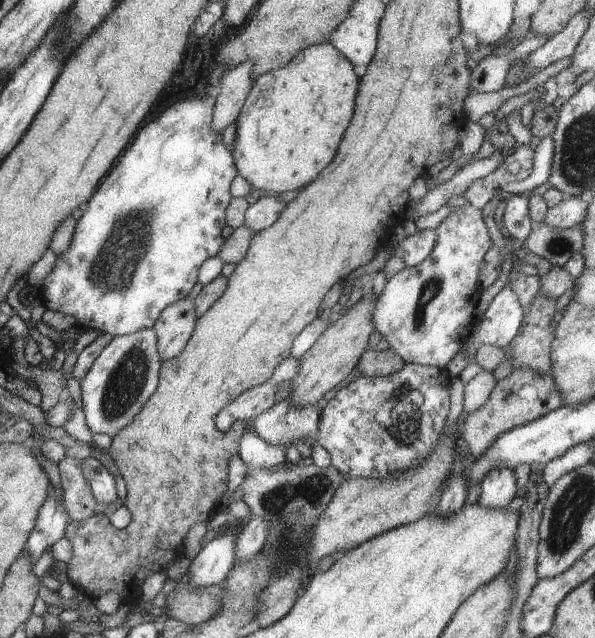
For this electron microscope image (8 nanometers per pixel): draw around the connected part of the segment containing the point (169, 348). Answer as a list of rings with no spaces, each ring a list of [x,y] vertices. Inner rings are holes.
[[[186,296],[164,308],[153,326],[161,364],[184,350],[194,332],[196,321],[197,310],[193,298]]]

